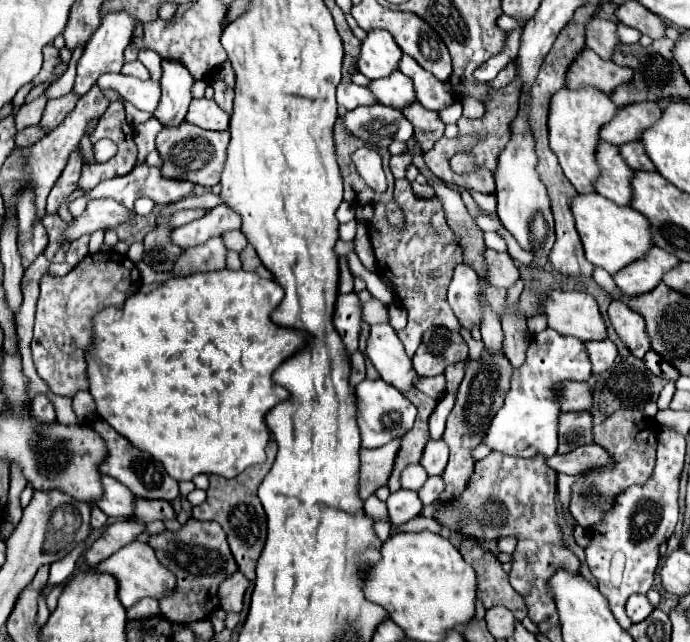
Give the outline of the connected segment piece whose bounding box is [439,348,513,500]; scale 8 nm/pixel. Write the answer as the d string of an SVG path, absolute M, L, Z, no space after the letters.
M483 348L481 360L471 360L471 358L467 360L465 376L459 386L457 400L447 418L447 428L443 434L443 442L449 446L451 456L449 456L449 464L443 472L443 476L441 476L445 480L447 488L439 500L449 500L451 496L461 494L463 488L467 486L467 482L473 474L473 464L475 464L471 458L471 450L473 450L473 446L477 446L481 442L483 432L487 430L491 418L503 406L503 400L505 400L505 394L507 394L509 382L511 382L511 372L513 372L513 366L503 352L493 354L493 352L487 352L487 348Z

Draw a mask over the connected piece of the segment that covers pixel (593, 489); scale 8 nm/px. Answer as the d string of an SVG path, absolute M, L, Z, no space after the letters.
M621 408L619 412L607 416L603 424L593 428L593 442L611 452L611 456L615 456L615 464L599 472L585 472L577 476L575 484L571 486L569 504L569 512L577 520L577 524L581 524L583 528L593 528L595 524L599 524L603 512L611 508L619 492L625 492L633 484L647 484L647 480L651 480L651 472L655 468L655 452L659 444L657 436L661 430L661 426L655 426L653 422L655 420L645 418L643 410Z

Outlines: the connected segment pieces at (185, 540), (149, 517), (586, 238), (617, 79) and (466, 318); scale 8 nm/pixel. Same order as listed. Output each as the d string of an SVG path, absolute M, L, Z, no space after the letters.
M189 518L177 532L163 530L161 534L149 536L149 546L155 550L157 560L177 578L175 590L169 596L159 598L161 614L167 620L177 624L189 624L207 618L215 608L219 608L217 588L227 576L237 572L237 564L227 544L227 534L219 524Z
M135 496L135 516L147 524L153 520L175 518L175 512L173 512L171 504L165 500L143 500L143 498Z
M577 194L571 200L571 212L575 218L575 228L581 236L585 256L591 264L607 270L609 274L625 268L633 260L641 258L651 246L649 222L643 214L633 210L631 206L615 206L613 200L603 198L601 194Z
M583 48L571 62L571 68L567 68L567 88L591 84L609 94L615 86L629 82L631 76L631 68L617 66L613 60L599 58L595 52L591 52L591 48Z
M457 264L453 272L453 280L449 284L449 306L453 308L461 326L469 328L473 324L479 326L481 322L481 308L479 308L479 292L481 282L479 276L465 264Z

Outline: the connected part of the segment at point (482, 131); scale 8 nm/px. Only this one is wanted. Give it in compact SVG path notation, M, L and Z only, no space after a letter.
M519 74L513 78L511 84L507 84L505 88L491 88L487 98L485 98L485 114L483 118L479 120L467 120L465 116L461 116L457 120L457 128L459 128L459 136L465 136L465 134L473 134L477 136L477 142L475 146L469 150L469 152L459 152L451 158L451 170L455 174L471 174L475 170L475 166L481 166L481 168L487 168L491 172L495 172L497 168L497 162L499 162L499 154L503 152L505 144L511 140L511 122L517 114L517 100L519 100L519 94L521 94L521 78Z

